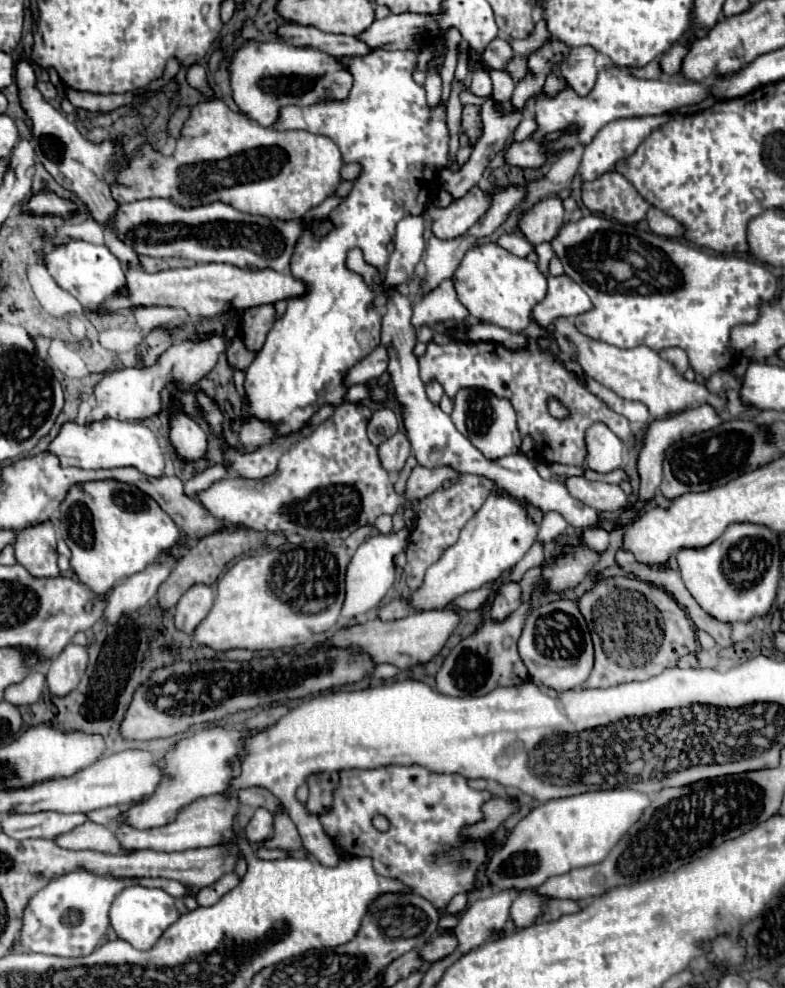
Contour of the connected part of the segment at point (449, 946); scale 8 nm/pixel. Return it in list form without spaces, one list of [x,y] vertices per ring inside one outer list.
[[[453,933],[449,935],[435,935],[429,943],[419,947],[419,953],[425,961],[439,961],[447,955],[451,955],[457,947],[457,937]]]

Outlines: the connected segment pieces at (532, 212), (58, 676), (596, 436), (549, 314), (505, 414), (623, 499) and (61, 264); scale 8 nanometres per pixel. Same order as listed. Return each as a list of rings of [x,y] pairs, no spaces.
[[[547,197],[517,217],[517,231],[531,243],[551,241],[563,225],[565,209],[559,197]]]
[[[69,643],[55,659],[51,659],[47,669],[47,685],[51,695],[63,697],[71,693],[85,673],[87,659],[87,647],[73,643]]]
[[[593,423],[585,433],[587,443],[587,465],[593,471],[609,473],[619,469],[623,463],[623,443],[621,439],[605,427],[605,423]]]
[[[549,275],[547,283],[549,295],[545,295],[545,299],[533,307],[533,319],[537,319],[537,323],[543,327],[547,327],[555,317],[575,317],[577,313],[585,313],[593,307],[585,291],[567,275]]]
[[[465,387],[457,391],[451,419],[459,433],[469,437],[469,441],[489,459],[516,454],[521,447],[521,435],[513,405],[509,403],[509,399],[497,399],[497,395],[493,395],[491,391],[481,391],[477,387]]]
[[[567,477],[565,487],[569,495],[597,511],[619,511],[629,505],[629,499],[619,485],[587,481],[585,477]]]
[[[71,239],[65,245],[53,245],[49,253],[43,253],[43,261],[51,277],[59,287],[79,299],[79,303],[91,311],[99,311],[107,297],[113,297],[125,285],[125,273],[119,259],[105,245],[93,245],[81,239]]]

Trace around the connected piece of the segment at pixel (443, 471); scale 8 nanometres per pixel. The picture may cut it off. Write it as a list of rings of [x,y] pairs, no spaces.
[[[415,467],[409,475],[407,481],[407,499],[423,499],[435,489],[441,487],[443,481],[457,481],[461,473],[453,467],[437,467],[437,469],[425,469],[425,467]]]

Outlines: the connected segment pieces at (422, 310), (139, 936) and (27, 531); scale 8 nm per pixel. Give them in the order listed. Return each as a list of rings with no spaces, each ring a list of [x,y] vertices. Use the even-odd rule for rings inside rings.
[[[447,279],[435,291],[423,295],[415,301],[413,307],[413,325],[419,329],[423,325],[431,327],[439,321],[463,321],[469,317],[469,311],[457,299],[453,283]]]
[[[133,885],[133,887],[125,887],[111,905],[111,927],[115,929],[117,937],[131,943],[135,949],[149,949],[157,943],[157,939],[165,933],[165,929],[175,923],[183,913],[189,913],[197,909],[197,901],[193,895],[185,895],[185,897],[171,897],[169,893],[165,893],[163,889],[149,889],[143,885]]]
[[[51,521],[25,527],[15,539],[15,557],[35,577],[57,577],[57,537]]]

